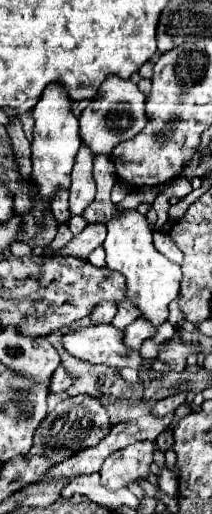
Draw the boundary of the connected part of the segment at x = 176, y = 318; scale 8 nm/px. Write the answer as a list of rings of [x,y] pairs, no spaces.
[[[178,298],[170,304],[170,316],[168,316],[168,322],[180,330],[182,328],[182,322],[184,322],[184,314],[180,314],[180,308],[178,308]]]

